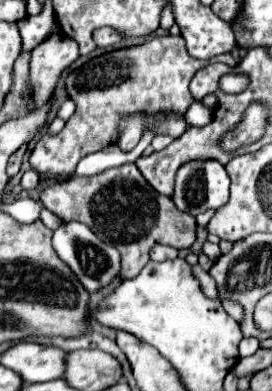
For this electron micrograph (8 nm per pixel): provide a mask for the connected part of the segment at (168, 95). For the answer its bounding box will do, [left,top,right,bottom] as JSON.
[29,36,209,176]

